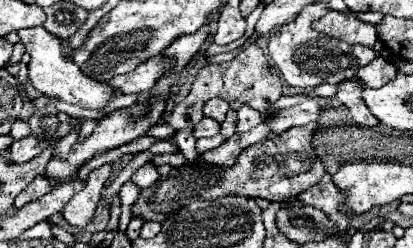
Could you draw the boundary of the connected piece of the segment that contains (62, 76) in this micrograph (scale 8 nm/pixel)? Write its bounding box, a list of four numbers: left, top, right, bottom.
[18,26,120,110]

